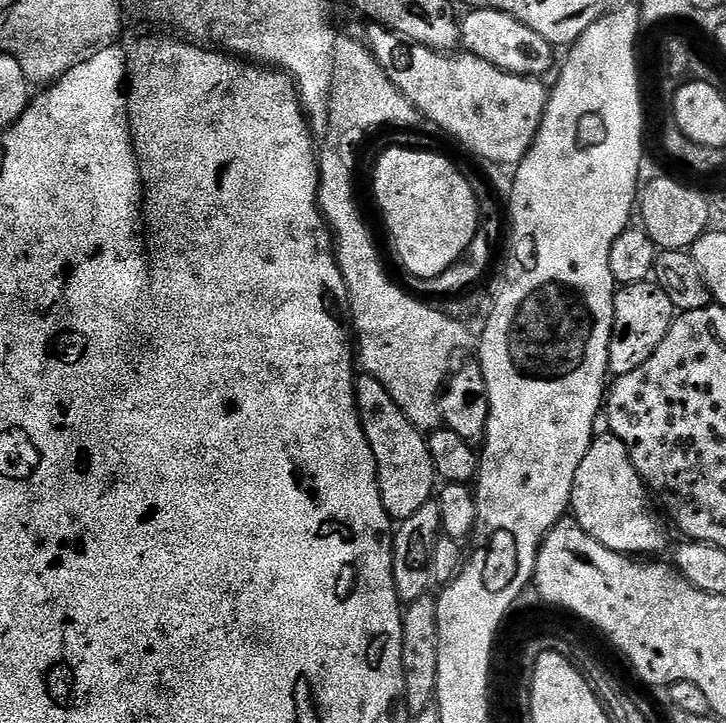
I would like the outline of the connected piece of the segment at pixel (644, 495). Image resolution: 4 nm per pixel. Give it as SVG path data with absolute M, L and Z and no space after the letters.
M613 435L595 437L592 445L590 446L590 450L586 450L586 458L582 458L582 466L578 466L578 474L574 474L574 490L572 491L570 512L576 523L579 524L580 529L586 534L590 534L590 538L594 538L598 542L602 542L602 546L606 546L615 552L622 552L625 554L640 554L636 552L660 552L668 544L668 532L664 529L663 522L660 521L661 513L659 511L656 513L655 510L652 509L651 503L653 504L653 501L650 499L648 485L645 484L642 477L638 474L638 470L630 458L630 454L626 450L626 446L622 446L622 442L618 439L618 437Z

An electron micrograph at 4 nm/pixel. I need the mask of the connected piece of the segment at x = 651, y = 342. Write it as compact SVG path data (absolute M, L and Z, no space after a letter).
M655 282L623 285L616 293L614 302L614 326L608 351L608 371L613 377L630 374L630 370L638 370L658 346L662 346L662 338L670 330L672 321L677 315L676 308L670 302L666 290L662 290Z

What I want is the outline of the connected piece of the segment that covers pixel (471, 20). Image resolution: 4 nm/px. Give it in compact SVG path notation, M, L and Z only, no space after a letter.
M478 8L469 11L467 15L460 20L460 43L465 53L482 58L515 76L544 78L551 70L554 46L546 42L542 34L534 34L530 26L518 22L518 18L509 12Z

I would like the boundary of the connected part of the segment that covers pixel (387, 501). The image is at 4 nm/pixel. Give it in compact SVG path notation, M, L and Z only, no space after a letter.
M357 375L356 409L362 430L370 442L370 450L374 450L376 477L386 514L394 522L410 518L410 514L418 514L418 510L433 499L438 488L434 458L430 458L425 433L412 425L410 418L402 414L398 402L390 398L386 386L373 376Z

